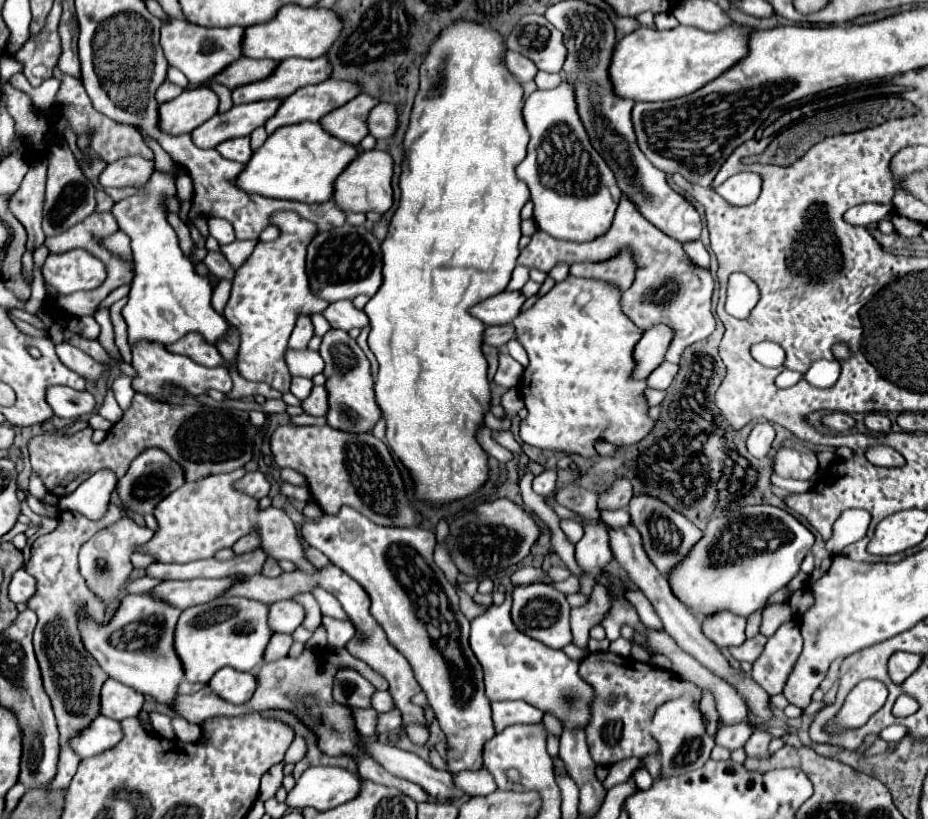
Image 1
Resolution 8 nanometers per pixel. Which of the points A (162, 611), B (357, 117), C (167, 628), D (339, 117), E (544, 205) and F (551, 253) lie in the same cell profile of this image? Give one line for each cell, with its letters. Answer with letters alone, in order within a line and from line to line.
A C
B D
E
F

